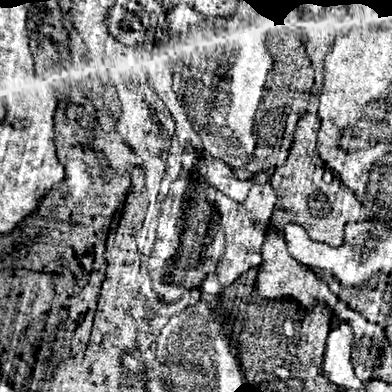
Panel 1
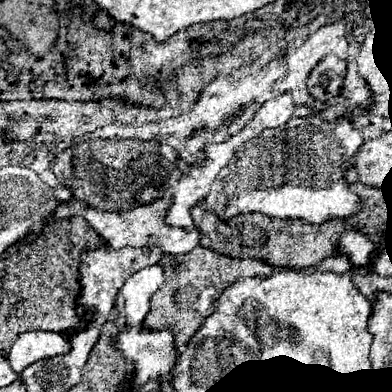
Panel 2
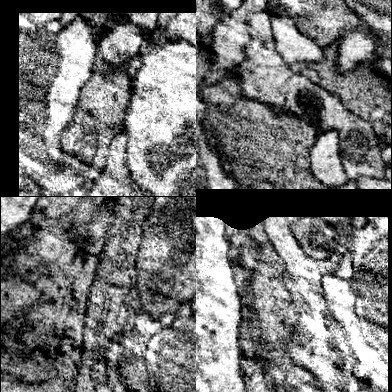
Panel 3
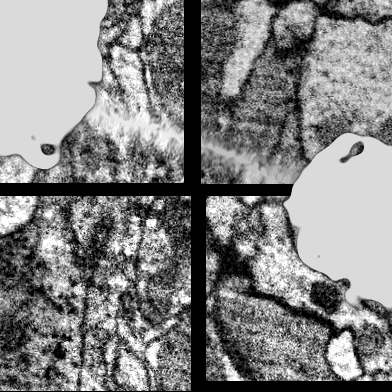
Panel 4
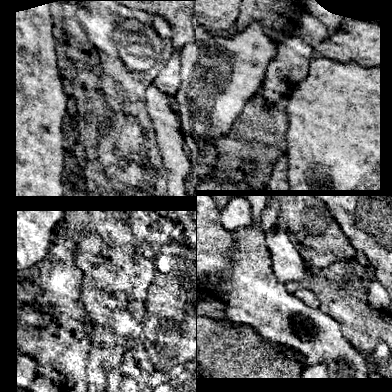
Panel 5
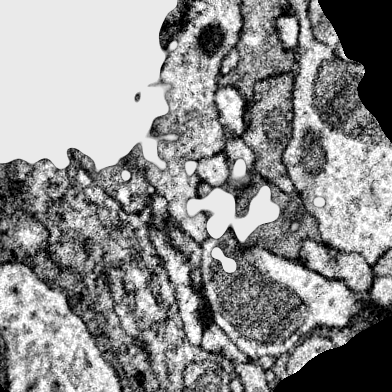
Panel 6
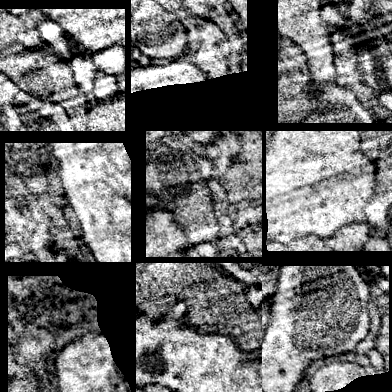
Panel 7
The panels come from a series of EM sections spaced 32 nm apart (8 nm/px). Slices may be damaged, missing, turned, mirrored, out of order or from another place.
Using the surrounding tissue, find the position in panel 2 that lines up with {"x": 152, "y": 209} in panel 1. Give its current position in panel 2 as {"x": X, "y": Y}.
{"x": 146, "y": 135}

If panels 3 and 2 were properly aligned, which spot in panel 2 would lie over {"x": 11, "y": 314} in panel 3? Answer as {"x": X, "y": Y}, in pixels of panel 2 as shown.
{"x": 18, "y": 25}

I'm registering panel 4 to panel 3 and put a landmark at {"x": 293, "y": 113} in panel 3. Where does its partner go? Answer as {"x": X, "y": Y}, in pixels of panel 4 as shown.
{"x": 310, "y": 308}

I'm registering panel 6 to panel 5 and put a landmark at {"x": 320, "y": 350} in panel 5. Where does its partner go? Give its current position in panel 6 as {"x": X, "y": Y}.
{"x": 214, "y": 10}

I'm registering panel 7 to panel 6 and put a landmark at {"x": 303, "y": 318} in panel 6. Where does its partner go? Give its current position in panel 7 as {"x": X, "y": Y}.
{"x": 310, "y": 347}

